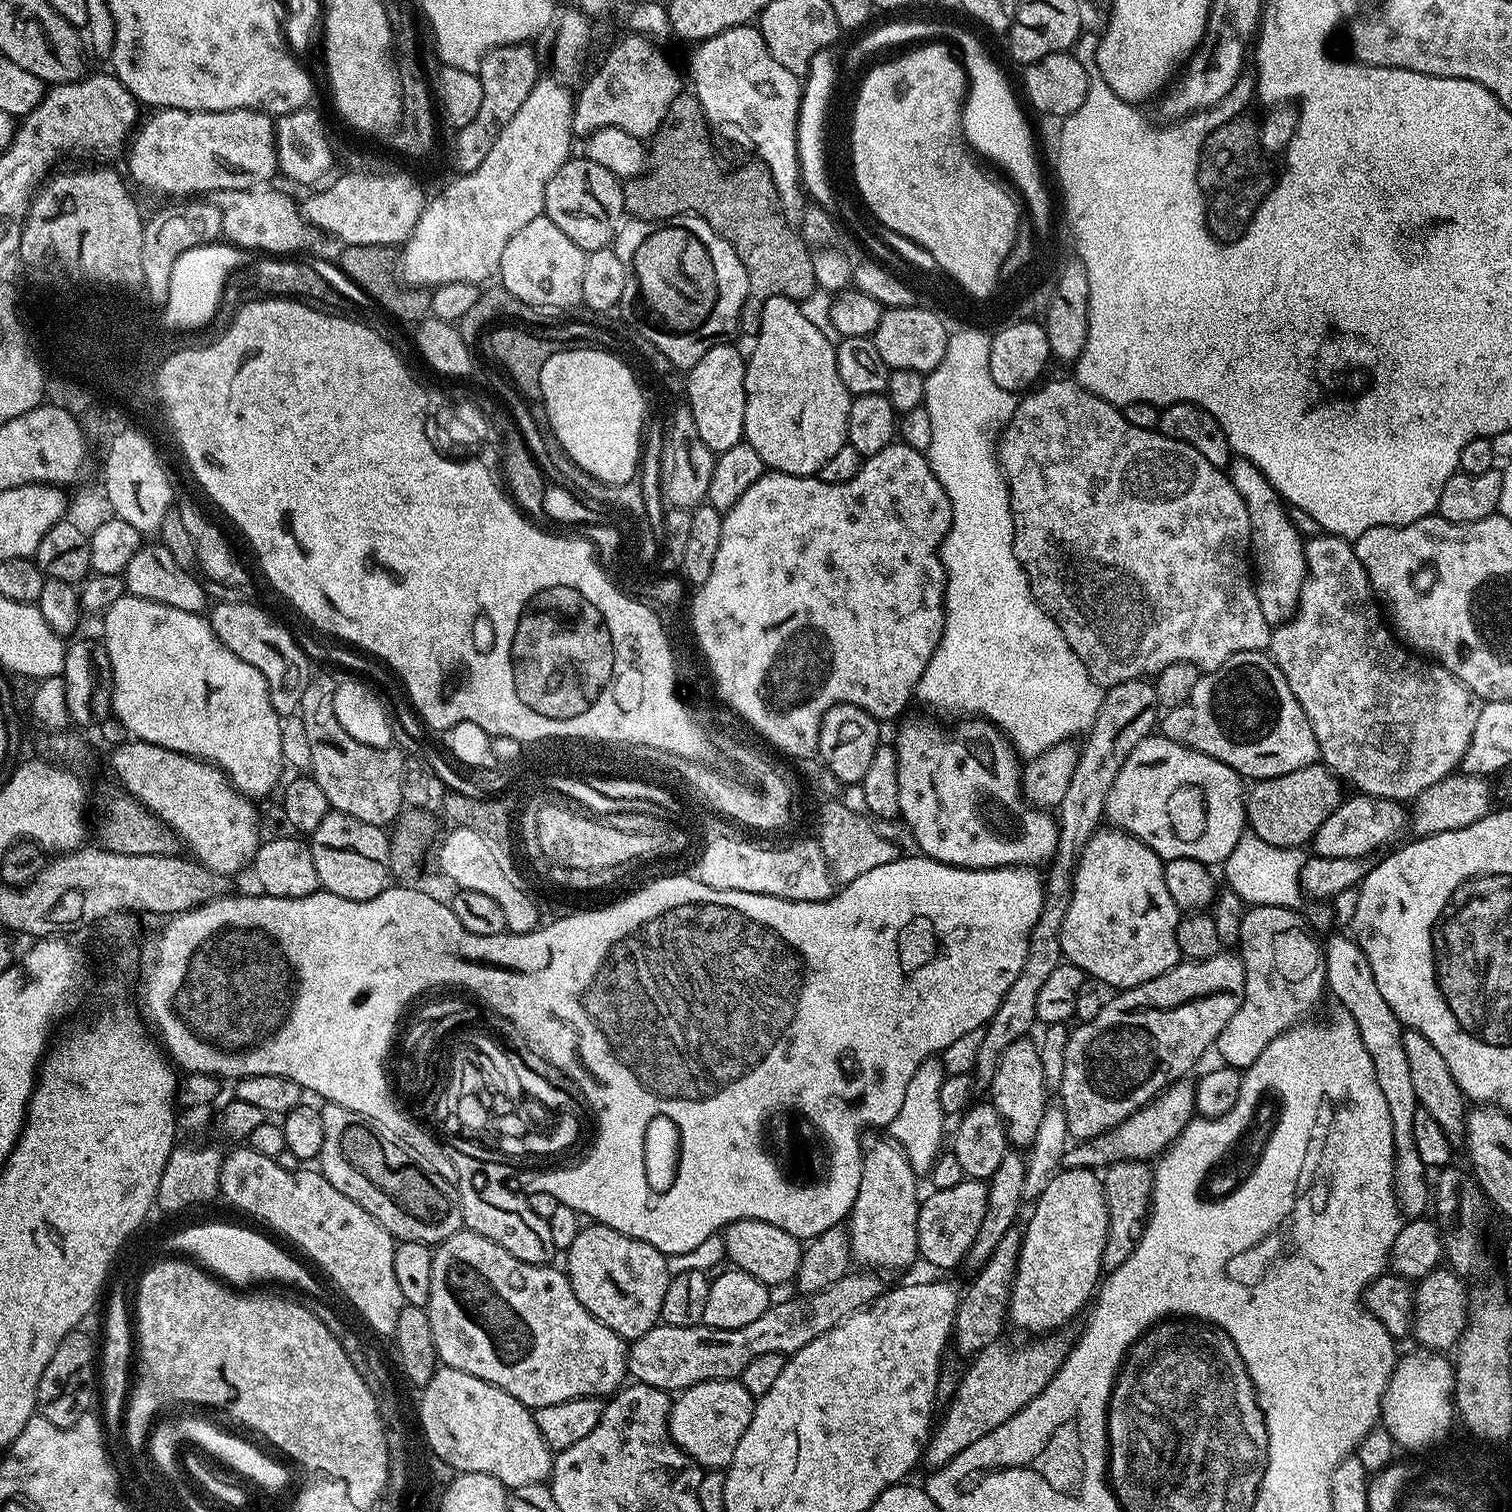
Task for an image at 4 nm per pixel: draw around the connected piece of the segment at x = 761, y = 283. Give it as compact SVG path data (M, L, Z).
M753 159L752 162L730 173L724 180L725 185L720 184L713 190L708 205L702 209L708 225L732 246L742 266L746 266L748 300L740 311L738 328L748 338L755 337L759 332L760 315L770 298L785 296L801 302L817 289L812 252L781 211L769 168L760 159Z

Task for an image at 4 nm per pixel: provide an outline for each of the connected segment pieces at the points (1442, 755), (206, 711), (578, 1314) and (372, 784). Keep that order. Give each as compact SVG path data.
M1317 534L1305 543L1304 557L1308 563L1308 573L1304 576L1300 601L1296 611L1289 619L1285 620L1283 624L1273 627L1272 641L1269 642L1267 651L1278 666L1278 670L1282 670L1286 682L1290 682L1290 690L1294 690L1294 698L1298 698L1298 702L1314 730L1314 738L1318 738L1320 760L1324 767L1340 777L1345 785L1353 784L1356 787L1353 789L1357 793L1387 800L1411 802L1418 794L1422 794L1424 790L1434 786L1434 782L1442 782L1442 778L1453 775L1461 767L1466 750L1474 738L1474 726L1478 723L1482 701L1474 694L1474 690L1470 690L1470 686L1466 686L1458 678L1454 678L1454 674L1450 674L1450 670L1446 670L1441 664L1409 650L1396 639L1382 615L1382 609L1376 596L1372 593L1366 570L1362 566L1362 562L1358 562L1358 554L1353 541L1344 540L1340 536L1331 534Z
M121 594L117 600L115 597L109 603L102 619L104 619L102 643L105 650L108 651L112 667L112 716L120 720L122 726L126 726L129 737L213 764L228 777L233 788L238 789L240 793L249 798L270 795L275 790L276 783L278 783L278 788L281 783L280 775L284 772L284 732L280 729L281 713L277 712L275 704L270 702L268 680L262 678L262 674L258 674L258 670L254 670L254 666L250 666L250 662L244 662L242 658L238 658L238 654L234 654L234 650L226 650L226 646L222 646L218 634L214 634L211 624L201 613L174 610L174 606L166 606L162 602Z
M461 1230L435 1245L432 1254L432 1269L430 1270L430 1298L426 1307L439 1363L445 1368L474 1374L474 1378L482 1378L482 1382L490 1382L494 1386L506 1390L506 1394L518 1398L518 1402L522 1402L527 1408L535 1410L542 1406L554 1406L554 1402L566 1402L583 1396L608 1398L625 1383L629 1345L621 1336L614 1334L614 1330L610 1330L602 1322L598 1322L598 1318L594 1318L586 1310L586 1306L582 1306L582 1302L578 1302L567 1275L561 1269L559 1272L556 1266L522 1262L518 1258L514 1258L514 1254L502 1250L502 1246L498 1246L498 1242L490 1242L490 1238L482 1238L482 1234L477 1232Z
M324 672L321 676L313 675L308 685L300 692L302 702L298 719L304 723L304 736L308 739L308 756L312 759L310 775L326 793L329 809L342 814L350 814L350 818L358 818L358 822L370 822L370 826L384 828L391 825L405 807L402 798L402 766L406 756L405 753L400 753L396 746L375 748L363 745L362 742L355 741L346 734L345 730L342 730L342 726L338 724L334 716L334 691L337 683L338 676L332 672Z

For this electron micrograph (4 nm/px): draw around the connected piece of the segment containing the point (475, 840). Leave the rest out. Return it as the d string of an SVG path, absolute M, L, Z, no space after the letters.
M453 827L452 832L448 832L439 841L440 849L436 852L436 864L440 867L440 872L448 880L456 883L457 889L478 890L478 894L486 894L498 902L498 907L502 909L503 916L506 917L506 929L510 931L514 928L532 928L532 920L536 920L536 912L532 912L532 904L508 884L508 876L496 868L496 860L492 860L493 851L486 844L482 835L475 833L469 828Z

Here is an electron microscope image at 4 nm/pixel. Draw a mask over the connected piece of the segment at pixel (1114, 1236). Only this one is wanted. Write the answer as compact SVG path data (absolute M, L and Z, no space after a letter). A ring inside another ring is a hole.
M1120 1160L1103 1169L1102 1183L1108 1211L1108 1236L1102 1250L1103 1271L1117 1269L1136 1249L1152 1207L1153 1171L1153 1165L1142 1160Z

